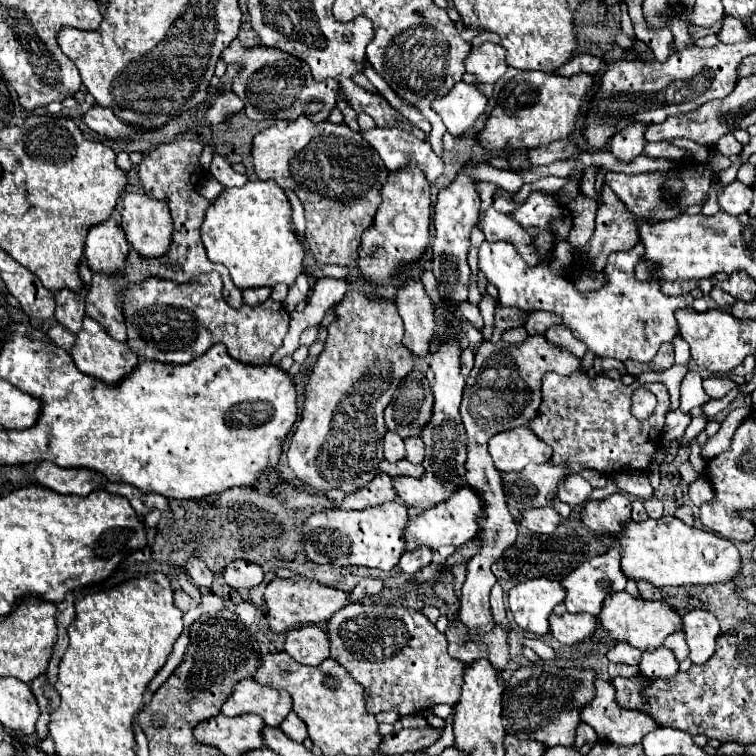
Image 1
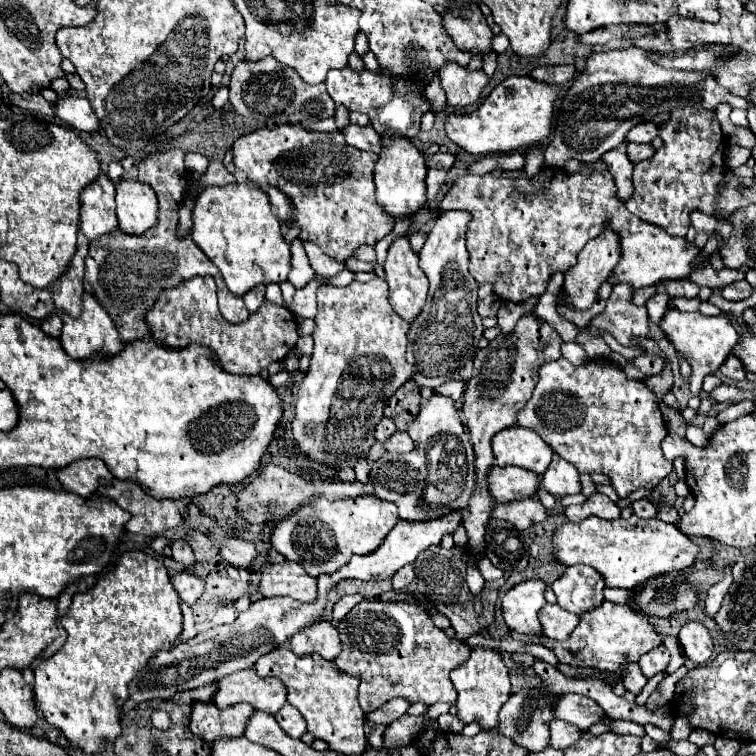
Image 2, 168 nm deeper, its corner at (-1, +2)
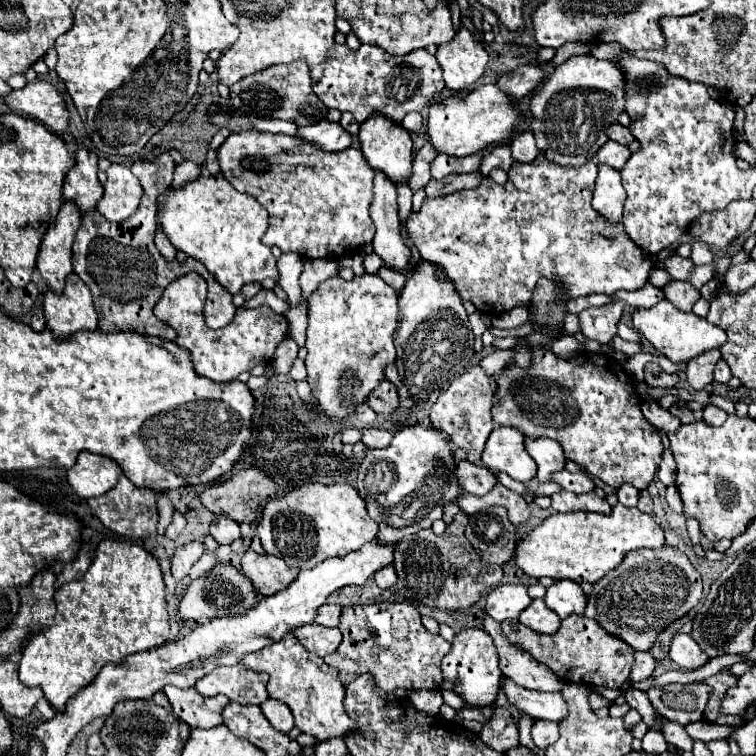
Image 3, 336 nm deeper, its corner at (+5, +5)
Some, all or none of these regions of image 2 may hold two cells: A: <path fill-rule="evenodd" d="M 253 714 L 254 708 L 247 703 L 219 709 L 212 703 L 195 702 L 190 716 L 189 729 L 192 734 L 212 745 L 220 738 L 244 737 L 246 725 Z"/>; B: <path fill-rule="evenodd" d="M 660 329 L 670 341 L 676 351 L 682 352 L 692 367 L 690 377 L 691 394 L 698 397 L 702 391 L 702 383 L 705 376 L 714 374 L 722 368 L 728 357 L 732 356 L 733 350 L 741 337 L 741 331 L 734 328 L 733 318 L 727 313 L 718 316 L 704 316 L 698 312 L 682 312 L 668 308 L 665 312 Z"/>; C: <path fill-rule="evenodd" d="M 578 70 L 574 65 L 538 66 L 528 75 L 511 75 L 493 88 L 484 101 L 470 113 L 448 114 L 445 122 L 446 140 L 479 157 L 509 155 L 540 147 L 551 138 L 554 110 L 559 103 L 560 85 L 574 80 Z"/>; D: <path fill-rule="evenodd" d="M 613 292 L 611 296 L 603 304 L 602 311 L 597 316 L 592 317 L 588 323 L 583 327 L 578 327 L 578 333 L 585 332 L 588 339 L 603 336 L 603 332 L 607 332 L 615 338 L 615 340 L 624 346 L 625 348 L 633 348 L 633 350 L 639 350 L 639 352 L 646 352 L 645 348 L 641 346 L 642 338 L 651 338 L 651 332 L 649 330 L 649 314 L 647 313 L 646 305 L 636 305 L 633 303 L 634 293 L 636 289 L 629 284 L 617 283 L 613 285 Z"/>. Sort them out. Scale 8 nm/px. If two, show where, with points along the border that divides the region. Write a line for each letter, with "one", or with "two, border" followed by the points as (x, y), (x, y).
A: one
B: one
C: two, border (529, 73), (535, 79), (559, 85)
D: one

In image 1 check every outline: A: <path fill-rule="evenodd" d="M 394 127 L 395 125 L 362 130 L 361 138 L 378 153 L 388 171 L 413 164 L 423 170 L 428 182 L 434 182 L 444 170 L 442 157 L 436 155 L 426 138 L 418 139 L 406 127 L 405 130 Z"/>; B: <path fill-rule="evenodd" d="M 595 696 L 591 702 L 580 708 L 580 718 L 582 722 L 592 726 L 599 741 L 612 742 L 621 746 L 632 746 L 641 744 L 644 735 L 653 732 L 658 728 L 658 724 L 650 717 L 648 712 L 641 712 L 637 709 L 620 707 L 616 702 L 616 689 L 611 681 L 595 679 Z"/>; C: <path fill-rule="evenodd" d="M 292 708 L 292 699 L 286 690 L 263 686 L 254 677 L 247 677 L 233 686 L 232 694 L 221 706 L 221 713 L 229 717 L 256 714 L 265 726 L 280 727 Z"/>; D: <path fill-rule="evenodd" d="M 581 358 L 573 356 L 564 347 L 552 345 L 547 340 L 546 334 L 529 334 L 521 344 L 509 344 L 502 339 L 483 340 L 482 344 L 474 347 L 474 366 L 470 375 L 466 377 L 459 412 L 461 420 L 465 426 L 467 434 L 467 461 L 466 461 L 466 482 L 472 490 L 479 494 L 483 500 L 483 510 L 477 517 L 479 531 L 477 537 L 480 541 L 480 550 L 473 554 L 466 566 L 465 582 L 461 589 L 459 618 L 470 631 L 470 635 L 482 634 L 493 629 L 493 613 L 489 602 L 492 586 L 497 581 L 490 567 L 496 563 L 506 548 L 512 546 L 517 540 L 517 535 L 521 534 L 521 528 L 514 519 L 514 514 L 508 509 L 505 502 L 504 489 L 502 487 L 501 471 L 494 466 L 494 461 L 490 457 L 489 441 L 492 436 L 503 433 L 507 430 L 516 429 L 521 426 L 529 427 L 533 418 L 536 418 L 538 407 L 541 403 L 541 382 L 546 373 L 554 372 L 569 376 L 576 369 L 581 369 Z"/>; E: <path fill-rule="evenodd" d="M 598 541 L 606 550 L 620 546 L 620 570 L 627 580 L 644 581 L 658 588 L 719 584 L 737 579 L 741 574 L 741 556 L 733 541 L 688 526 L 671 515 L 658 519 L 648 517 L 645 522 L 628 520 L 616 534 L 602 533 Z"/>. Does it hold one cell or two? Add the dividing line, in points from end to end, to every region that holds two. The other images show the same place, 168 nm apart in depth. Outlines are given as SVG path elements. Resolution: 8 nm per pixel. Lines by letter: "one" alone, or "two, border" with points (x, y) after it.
A: one
B: one
C: one
D: one
E: one

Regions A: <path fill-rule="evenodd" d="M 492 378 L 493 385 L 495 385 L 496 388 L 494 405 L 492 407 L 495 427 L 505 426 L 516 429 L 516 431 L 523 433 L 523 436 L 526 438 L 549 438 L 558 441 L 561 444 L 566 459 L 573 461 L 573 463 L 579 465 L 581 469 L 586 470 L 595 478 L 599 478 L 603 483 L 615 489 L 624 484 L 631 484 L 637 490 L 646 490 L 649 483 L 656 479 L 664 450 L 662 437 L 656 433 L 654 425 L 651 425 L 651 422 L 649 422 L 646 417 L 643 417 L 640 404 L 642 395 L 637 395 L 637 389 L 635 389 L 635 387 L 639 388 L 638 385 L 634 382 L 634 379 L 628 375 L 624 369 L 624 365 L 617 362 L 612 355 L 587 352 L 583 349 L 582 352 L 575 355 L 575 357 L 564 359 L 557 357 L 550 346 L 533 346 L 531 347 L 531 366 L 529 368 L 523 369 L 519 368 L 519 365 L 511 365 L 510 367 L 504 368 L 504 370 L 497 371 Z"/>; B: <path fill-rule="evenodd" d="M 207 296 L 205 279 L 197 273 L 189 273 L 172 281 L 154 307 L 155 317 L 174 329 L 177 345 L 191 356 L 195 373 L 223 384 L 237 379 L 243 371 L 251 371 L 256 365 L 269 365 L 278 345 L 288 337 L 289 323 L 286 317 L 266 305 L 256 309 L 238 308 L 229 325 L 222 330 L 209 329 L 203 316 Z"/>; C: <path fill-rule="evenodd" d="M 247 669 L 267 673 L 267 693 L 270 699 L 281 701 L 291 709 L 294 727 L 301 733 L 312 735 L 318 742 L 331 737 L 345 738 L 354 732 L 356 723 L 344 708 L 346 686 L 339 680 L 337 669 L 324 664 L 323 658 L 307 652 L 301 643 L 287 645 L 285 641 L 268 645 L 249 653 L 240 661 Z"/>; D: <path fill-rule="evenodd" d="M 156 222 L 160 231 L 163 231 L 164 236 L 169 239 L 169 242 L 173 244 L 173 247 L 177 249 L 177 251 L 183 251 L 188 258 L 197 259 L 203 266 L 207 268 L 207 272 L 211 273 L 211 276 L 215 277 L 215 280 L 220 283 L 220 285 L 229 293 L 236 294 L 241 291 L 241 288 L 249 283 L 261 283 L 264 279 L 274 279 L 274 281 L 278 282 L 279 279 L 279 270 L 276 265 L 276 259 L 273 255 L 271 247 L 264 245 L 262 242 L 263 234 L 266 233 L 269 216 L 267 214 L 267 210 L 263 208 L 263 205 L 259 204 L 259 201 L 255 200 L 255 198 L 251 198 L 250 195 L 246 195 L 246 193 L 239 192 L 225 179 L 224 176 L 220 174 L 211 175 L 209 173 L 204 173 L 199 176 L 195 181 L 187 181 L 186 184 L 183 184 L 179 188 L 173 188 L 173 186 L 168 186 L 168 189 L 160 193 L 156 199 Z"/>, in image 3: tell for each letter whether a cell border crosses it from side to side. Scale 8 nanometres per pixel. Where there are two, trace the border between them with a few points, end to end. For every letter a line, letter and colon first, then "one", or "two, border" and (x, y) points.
A: one
B: one
C: one
D: one

